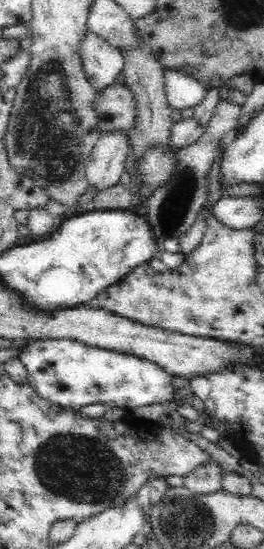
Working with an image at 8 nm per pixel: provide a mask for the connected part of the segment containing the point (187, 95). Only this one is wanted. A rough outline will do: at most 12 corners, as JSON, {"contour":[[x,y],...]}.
{"contour":[[164,68],[171,109],[194,108],[208,90],[193,77]]}

